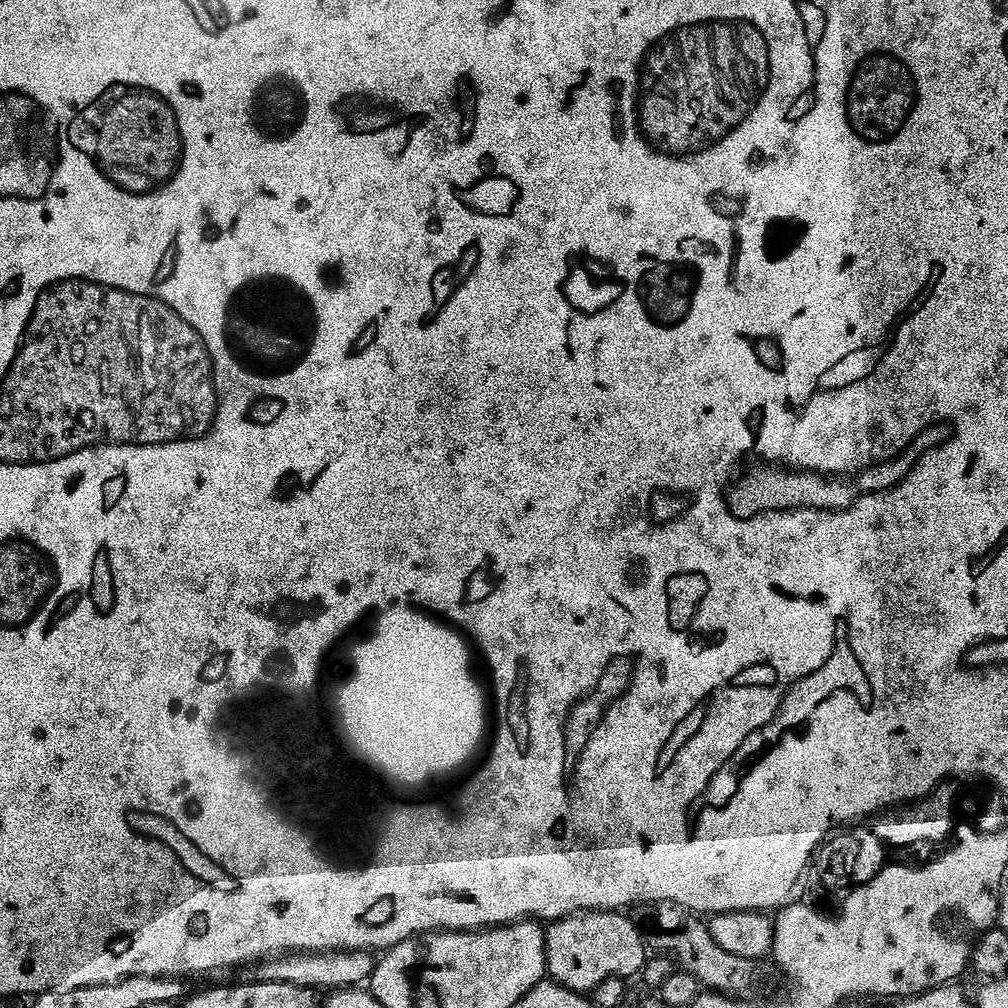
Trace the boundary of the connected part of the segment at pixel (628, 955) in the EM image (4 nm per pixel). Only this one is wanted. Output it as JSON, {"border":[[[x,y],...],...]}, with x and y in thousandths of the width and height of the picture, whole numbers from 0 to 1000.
{"border":[[[574,905],[571,909],[563,909],[560,913],[545,916],[540,930],[544,968],[551,976],[557,976],[566,984],[587,986],[601,971],[626,973],[626,968],[634,969],[638,965],[639,957],[645,951],[644,940],[638,937],[630,912],[619,905]]]}

